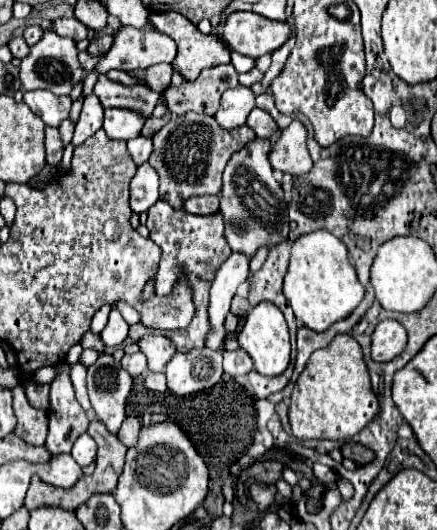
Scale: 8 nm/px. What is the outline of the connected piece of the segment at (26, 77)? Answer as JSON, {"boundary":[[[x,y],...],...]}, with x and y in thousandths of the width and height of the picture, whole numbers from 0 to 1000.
{"boundary":[[[105,57],[101,72],[69,91],[69,102],[46,121],[46,151],[55,170],[101,166],[133,181],[156,181],[160,170],[197,147],[197,132],[178,117],[178,91],[165,72],[142,72],[124,57]]]}

